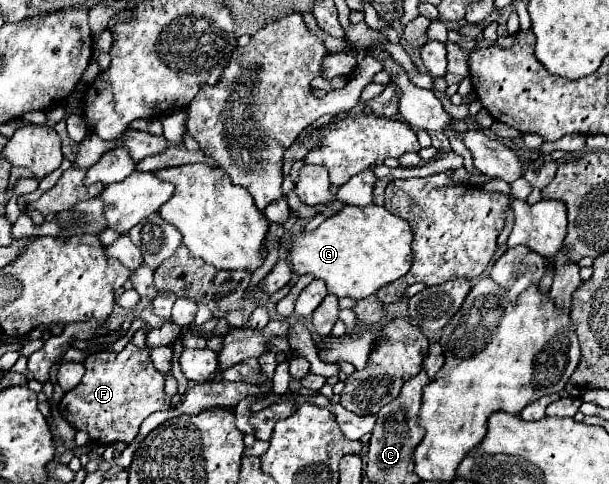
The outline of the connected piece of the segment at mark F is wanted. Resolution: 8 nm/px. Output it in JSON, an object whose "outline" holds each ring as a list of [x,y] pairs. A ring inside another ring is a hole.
{"outline":[[[127,343],[123,351],[101,351],[85,359],[85,375],[75,389],[67,391],[59,403],[59,413],[77,429],[87,431],[97,445],[115,441],[131,443],[145,417],[171,409],[171,397],[163,391],[163,375],[155,369],[149,351]]]}

